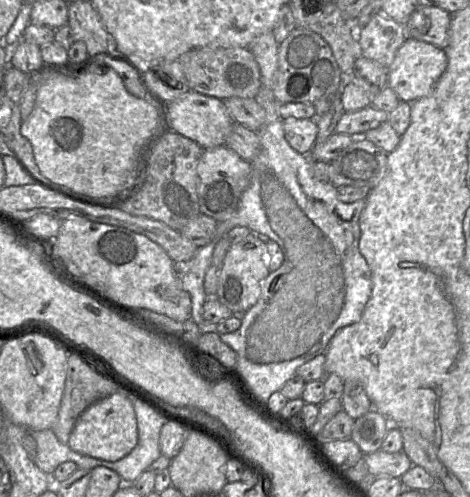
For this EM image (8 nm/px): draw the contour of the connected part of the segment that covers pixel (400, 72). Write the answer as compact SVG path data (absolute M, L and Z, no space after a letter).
M407 37L388 69L387 86L396 93L402 102L411 104L433 92L436 83L446 71L447 64L448 60L444 49Z

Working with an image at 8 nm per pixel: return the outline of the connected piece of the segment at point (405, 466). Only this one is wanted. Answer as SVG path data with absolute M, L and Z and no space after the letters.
M380 449L364 455L364 460L368 467L368 473L375 474L378 477L400 478L412 467L411 460L403 451L387 453Z

